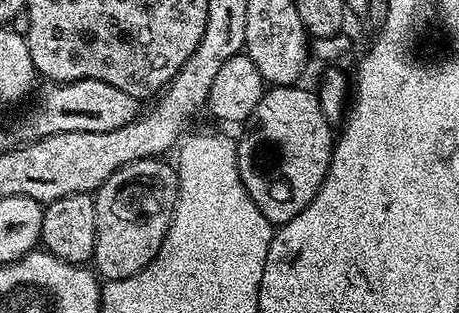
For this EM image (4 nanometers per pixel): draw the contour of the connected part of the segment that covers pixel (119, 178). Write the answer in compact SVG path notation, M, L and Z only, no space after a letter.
M162 157L132 161L132 165L124 165L116 173L112 173L112 177L108 177L108 181L104 181L104 185L94 195L96 245L92 263L103 280L132 277L156 257L170 228L174 206L178 200L178 172L171 164L169 167L166 161Z

